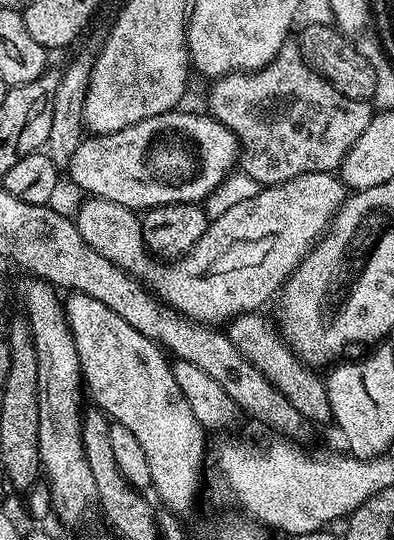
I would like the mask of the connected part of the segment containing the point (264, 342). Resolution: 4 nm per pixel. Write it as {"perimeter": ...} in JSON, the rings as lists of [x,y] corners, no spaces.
{"perimeter":[[[246,312],[243,316],[236,316],[228,321],[226,331],[230,342],[234,342],[238,350],[242,350],[244,357],[284,395],[286,402],[290,402],[290,406],[294,406],[298,414],[302,414],[316,426],[329,423],[332,420],[332,411],[328,401],[327,383],[316,373],[319,371],[313,370],[293,352],[280,335],[277,325],[269,317],[268,321],[260,315],[264,314]]]}

